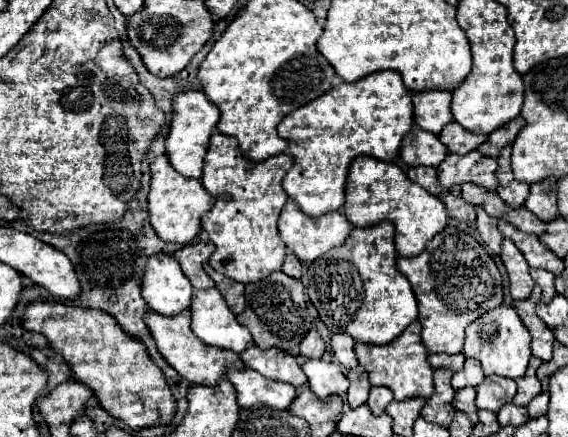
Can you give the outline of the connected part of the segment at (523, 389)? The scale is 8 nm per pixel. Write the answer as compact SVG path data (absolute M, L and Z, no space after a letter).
M531 358L527 374L517 380L517 394L513 398L513 404L517 406L527 406L535 396L541 394L541 382L535 376L535 370L541 366L539 358Z

